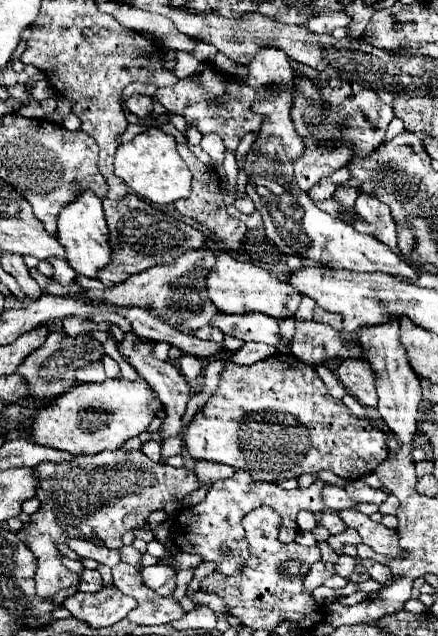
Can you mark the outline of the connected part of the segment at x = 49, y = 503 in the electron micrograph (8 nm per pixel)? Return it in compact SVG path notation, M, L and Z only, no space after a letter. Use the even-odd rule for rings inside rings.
M104 450L94 456L74 456L70 462L44 462L42 466L34 468L38 474L38 490L36 498L40 500L40 510L30 516L30 520L22 526L22 530L16 534L36 556L38 556L38 570L36 570L36 590L40 598L52 598L60 588L78 586L80 578L78 574L70 572L60 562L60 552L56 548L58 540L68 538L82 538L88 540L90 536L98 536L104 544L118 544L122 548L122 534L128 530L134 530L138 526L144 526L148 516L154 510L162 510L168 502L176 502L186 498L190 492L200 488L200 482L196 474L182 466L172 468L162 462L152 462L148 456L142 454L142 450L126 452L126 450Z

